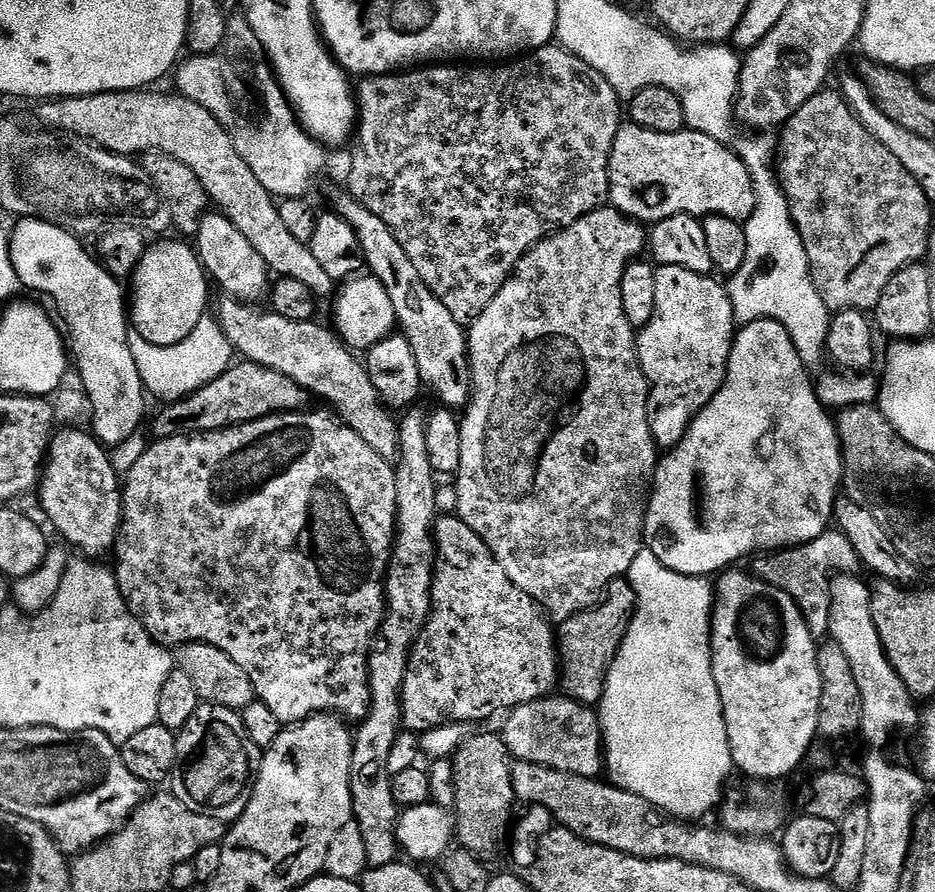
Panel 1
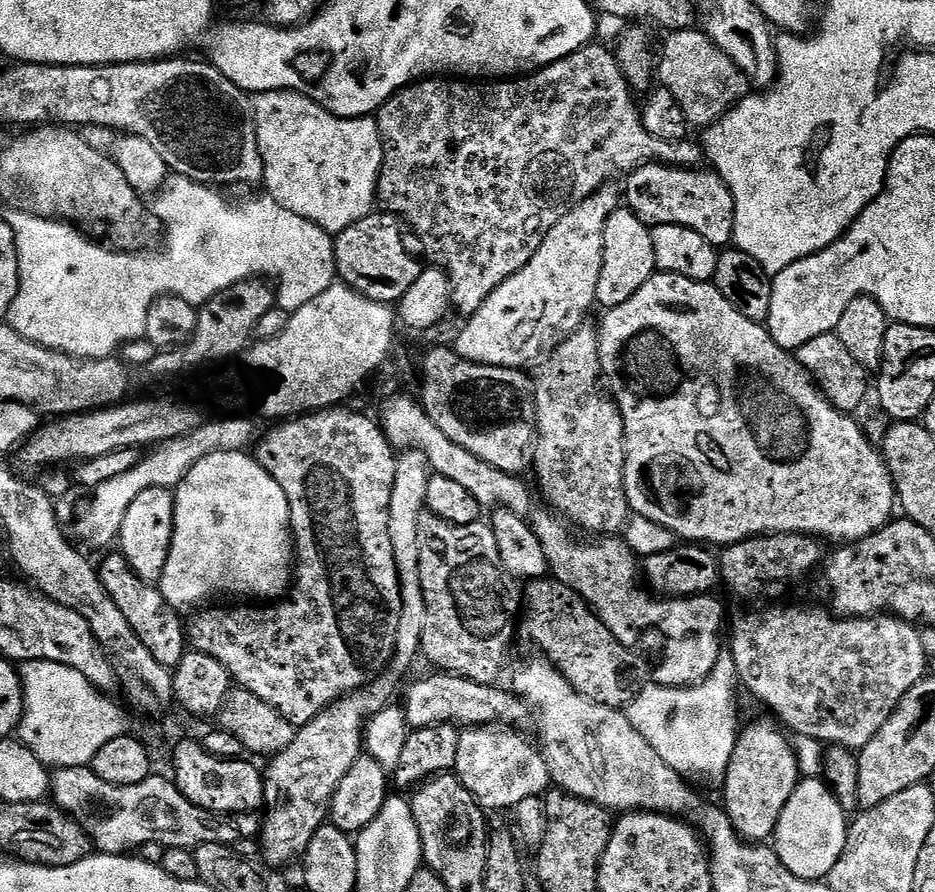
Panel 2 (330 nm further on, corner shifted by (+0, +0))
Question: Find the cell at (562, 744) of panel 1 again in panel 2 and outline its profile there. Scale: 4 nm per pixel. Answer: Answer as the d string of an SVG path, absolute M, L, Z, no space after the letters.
M432 674L425 680L416 680L404 696L402 709L409 729L428 728L432 724L479 726L497 722L512 722L519 714L522 704L511 691L503 692L500 686L479 684L461 676Z

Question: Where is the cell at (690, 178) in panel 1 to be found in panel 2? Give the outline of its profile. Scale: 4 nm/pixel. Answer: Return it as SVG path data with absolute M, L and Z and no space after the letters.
M651 162L649 164L641 164L627 177L628 192L626 188L626 204L631 208L632 212L639 220L644 221L649 226L657 224L677 224L678 226L686 226L690 230L694 230L698 234L702 234L702 238L706 238L706 242L715 244L717 246L728 246L733 243L732 231L734 230L734 198L730 194L727 184L721 176L717 176L715 171L707 170L708 172L700 172L701 170L693 170L691 168L679 168L670 164L662 164L659 162Z

